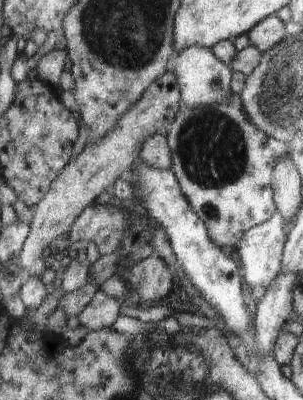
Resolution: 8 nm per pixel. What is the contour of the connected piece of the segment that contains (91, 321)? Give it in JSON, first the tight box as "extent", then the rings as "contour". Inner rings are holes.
{"extent":[78,290,120,331],"contour":[[[98,290],[78,317],[81,325],[85,325],[89,331],[96,331],[109,329],[117,316],[120,316],[117,300]]]}

